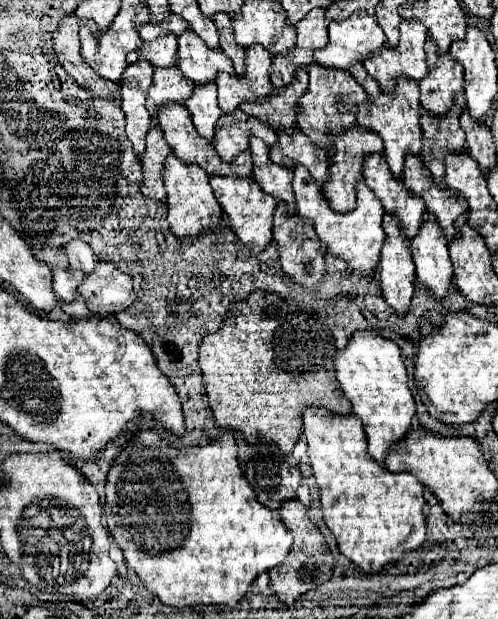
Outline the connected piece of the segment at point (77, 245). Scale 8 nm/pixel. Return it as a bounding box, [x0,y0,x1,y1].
[64,240,96,272]

